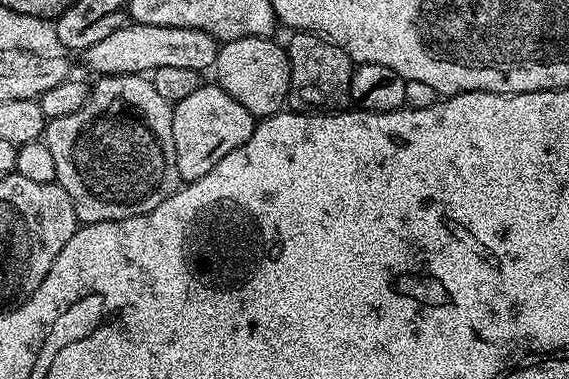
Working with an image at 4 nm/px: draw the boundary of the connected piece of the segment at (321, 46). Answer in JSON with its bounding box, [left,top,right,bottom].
[287,32,355,113]

